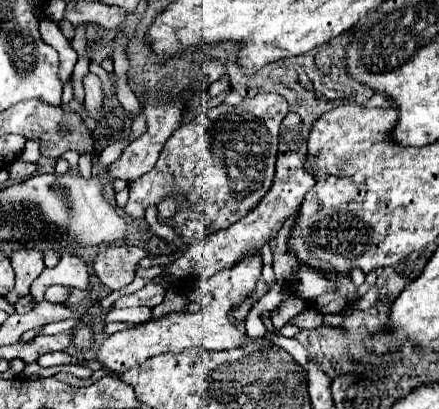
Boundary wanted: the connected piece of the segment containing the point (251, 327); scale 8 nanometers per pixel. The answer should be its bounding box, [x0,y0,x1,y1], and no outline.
[244,309,268,337]

